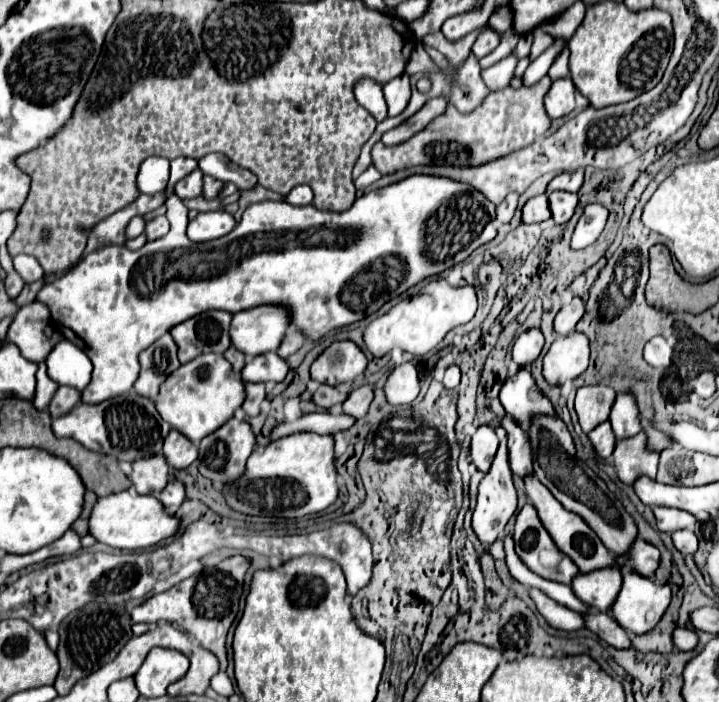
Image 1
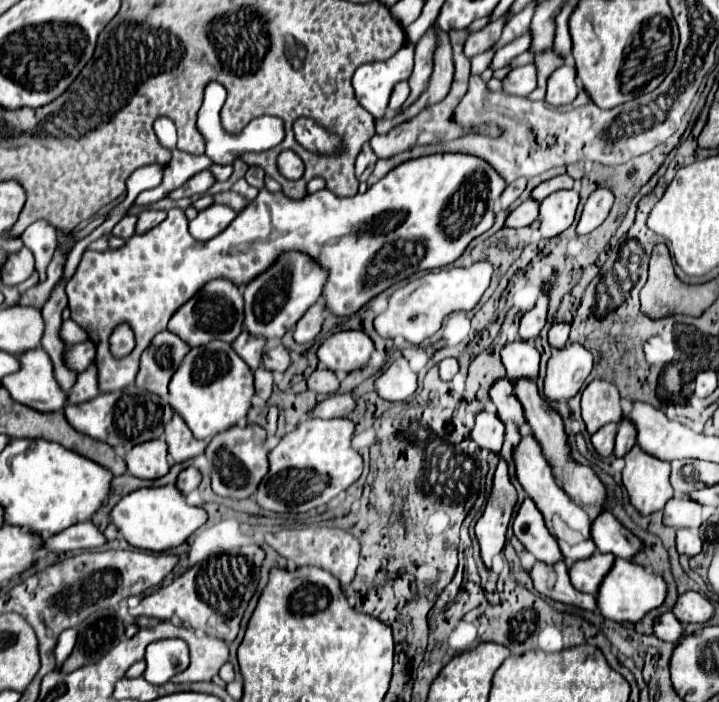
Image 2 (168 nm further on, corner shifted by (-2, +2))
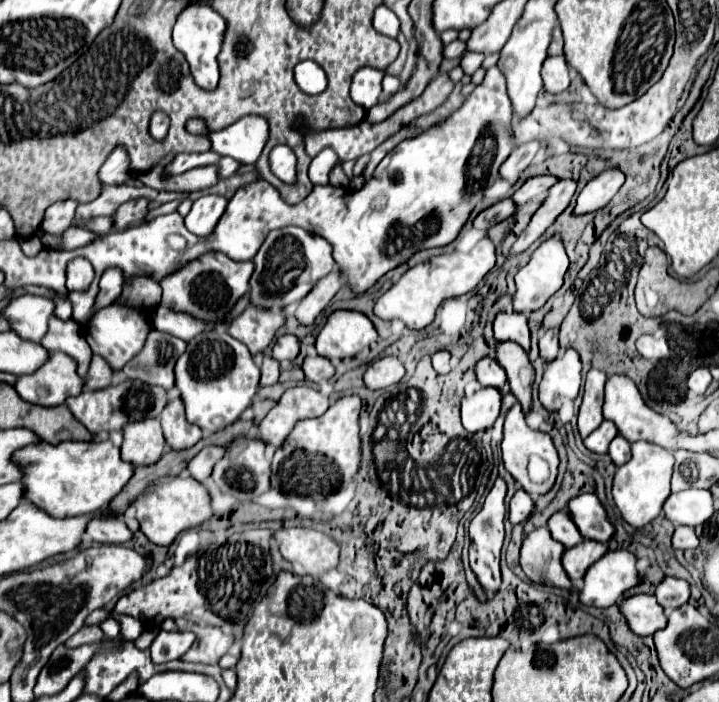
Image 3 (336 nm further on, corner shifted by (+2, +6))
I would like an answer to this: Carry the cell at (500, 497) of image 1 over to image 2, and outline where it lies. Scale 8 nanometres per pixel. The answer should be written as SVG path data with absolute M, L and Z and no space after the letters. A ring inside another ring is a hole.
M499 456L487 506L475 524L475 534L481 544L481 558L487 568L491 568L493 556L499 554L505 546L505 532L515 504L517 504L517 490L509 480L507 462Z

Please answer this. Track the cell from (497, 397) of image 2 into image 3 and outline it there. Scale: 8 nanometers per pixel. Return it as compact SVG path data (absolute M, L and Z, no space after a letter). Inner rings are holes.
M489 356L481 358L475 364L475 376L477 376L481 386L497 386L497 388L501 388L503 382L507 380L505 378L505 370L493 358L489 358Z

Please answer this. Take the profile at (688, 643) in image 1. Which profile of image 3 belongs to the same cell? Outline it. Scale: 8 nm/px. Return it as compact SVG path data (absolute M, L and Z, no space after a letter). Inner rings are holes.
M635 594L619 604L621 614L625 616L629 628L637 636L653 636L657 628L665 626L665 610L653 598L653 594Z

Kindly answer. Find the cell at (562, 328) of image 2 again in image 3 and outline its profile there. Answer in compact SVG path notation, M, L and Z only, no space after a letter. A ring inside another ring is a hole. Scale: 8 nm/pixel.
M547 330L545 336L539 338L539 356L541 356L545 362L551 362L551 360L555 360L557 352L559 352L557 336L553 334L553 330Z

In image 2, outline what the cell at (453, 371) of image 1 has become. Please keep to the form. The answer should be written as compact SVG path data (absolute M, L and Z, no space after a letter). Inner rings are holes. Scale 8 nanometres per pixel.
M445 358L439 364L439 370L441 370L441 378L443 380L453 380L453 376L459 372L459 362L455 358Z

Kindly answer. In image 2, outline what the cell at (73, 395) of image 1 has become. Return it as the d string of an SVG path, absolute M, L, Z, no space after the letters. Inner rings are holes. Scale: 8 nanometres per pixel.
M95 364L85 370L83 374L77 376L77 382L75 386L69 390L69 398L67 402L69 404L81 404L81 402L87 402L91 398L95 398L99 394L97 390L97 374L95 374Z

